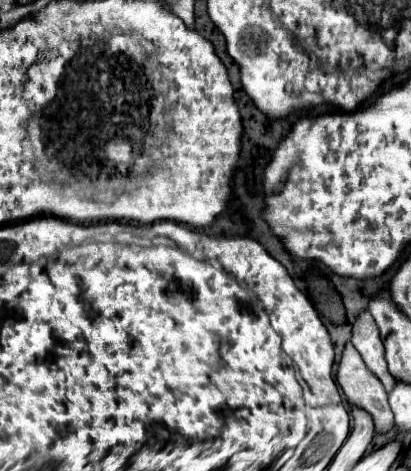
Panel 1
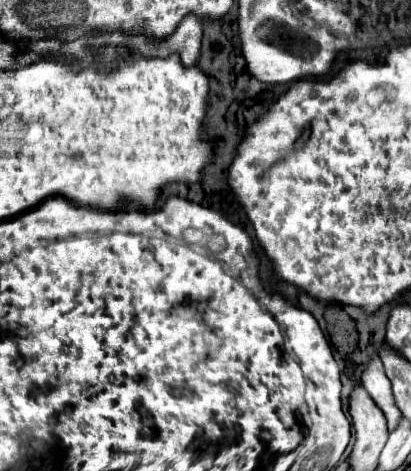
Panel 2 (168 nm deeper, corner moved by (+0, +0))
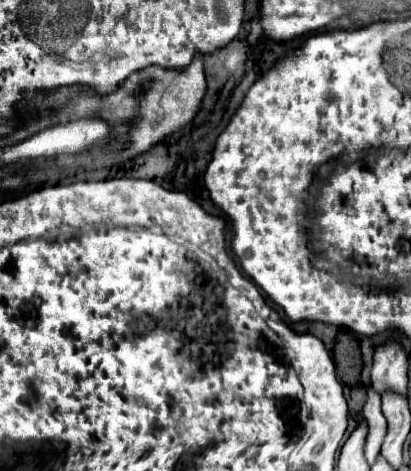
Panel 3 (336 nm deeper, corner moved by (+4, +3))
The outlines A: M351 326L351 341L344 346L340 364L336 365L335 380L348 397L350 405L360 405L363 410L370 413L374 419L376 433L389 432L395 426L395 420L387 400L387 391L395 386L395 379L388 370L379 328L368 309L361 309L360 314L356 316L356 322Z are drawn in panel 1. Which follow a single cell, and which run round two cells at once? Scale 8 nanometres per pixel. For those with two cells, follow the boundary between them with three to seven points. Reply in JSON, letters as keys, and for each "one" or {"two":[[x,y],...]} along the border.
{"A":{"two":[[351,341],[351,344],[361,355],[365,365],[381,381],[386,391]]}}

